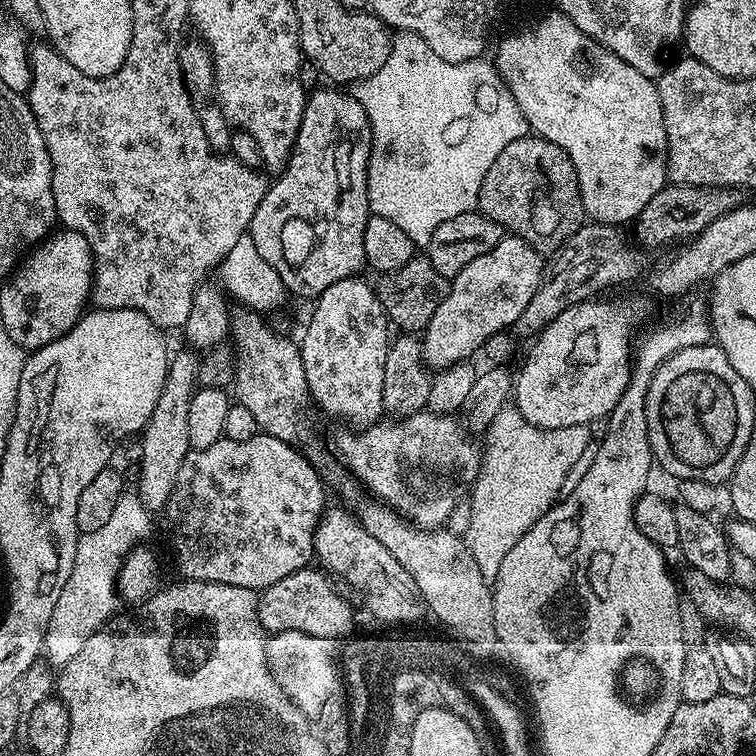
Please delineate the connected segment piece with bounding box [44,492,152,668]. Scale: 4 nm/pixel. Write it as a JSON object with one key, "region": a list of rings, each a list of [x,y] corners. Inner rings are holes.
{"region":[[[125,492],[110,514],[109,521],[97,530],[81,533],[75,544],[74,565],[69,580],[62,586],[54,611],[50,614],[47,636],[44,639],[44,656],[49,665],[63,667],[74,658],[83,643],[100,631],[117,611],[117,574],[121,562],[129,552],[143,543],[150,534],[151,513],[141,504],[139,496]]]}

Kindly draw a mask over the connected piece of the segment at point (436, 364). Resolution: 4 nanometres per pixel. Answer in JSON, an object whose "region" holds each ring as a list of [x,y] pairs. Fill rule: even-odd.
{"region":[[[506,234],[502,238],[502,242],[498,242],[498,246],[494,246],[494,250],[489,250],[479,258],[474,258],[474,262],[470,262],[470,266],[466,266],[456,276],[451,277],[448,293],[442,306],[438,306],[438,310],[434,310],[434,318],[430,318],[428,327],[422,333],[424,363],[428,365],[429,369],[439,370],[471,361],[473,359],[471,356],[483,349],[484,343],[491,335],[508,332],[515,325],[518,314],[522,314],[522,310],[526,310],[526,306],[530,306],[530,298],[534,298],[540,280],[544,276],[545,263],[545,257],[541,253],[535,252],[525,240]]]}

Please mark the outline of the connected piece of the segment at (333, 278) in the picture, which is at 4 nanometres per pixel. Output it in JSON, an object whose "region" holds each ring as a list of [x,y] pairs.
{"region":[[[332,86],[324,87],[328,88],[320,88],[317,92],[309,91],[307,93],[304,109],[302,110],[300,129],[296,135],[296,141],[292,147],[288,165],[284,167],[283,172],[279,173],[279,175],[269,183],[266,194],[254,214],[250,229],[252,247],[255,249],[255,252],[278,272],[278,277],[281,278],[287,291],[291,293],[293,297],[296,295],[315,298],[320,295],[322,290],[326,290],[326,286],[334,286],[334,282],[338,282],[342,278],[350,278],[351,276],[357,275],[357,273],[361,271],[359,268],[363,269],[365,267],[362,234],[366,230],[366,222],[370,215],[368,206],[368,159],[370,158],[370,150],[372,149],[370,122],[366,118],[366,110],[362,106],[362,102],[358,102],[355,95],[348,93],[347,96],[347,94],[344,93],[347,91],[337,90]]]}

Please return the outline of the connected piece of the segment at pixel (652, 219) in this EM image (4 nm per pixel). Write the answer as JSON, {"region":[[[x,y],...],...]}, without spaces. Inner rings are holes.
{"region":[[[665,183],[664,188],[658,190],[658,194],[650,198],[650,202],[646,202],[646,206],[636,217],[635,243],[641,249],[649,250],[648,248],[658,248],[662,244],[675,245],[677,242],[687,241],[710,226],[710,222],[722,218],[722,214],[733,212],[741,203],[740,196],[741,193],[735,188],[699,188],[689,184]]]}

